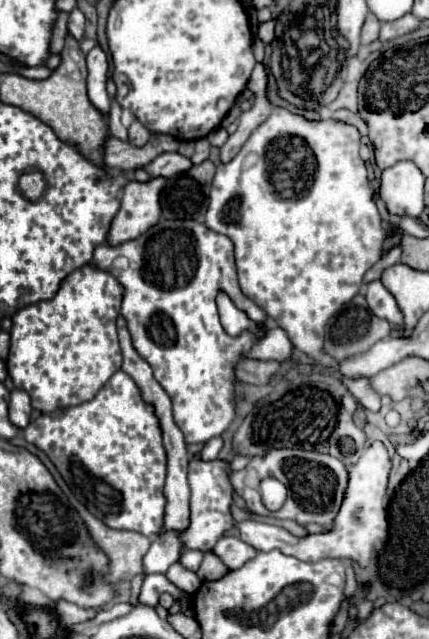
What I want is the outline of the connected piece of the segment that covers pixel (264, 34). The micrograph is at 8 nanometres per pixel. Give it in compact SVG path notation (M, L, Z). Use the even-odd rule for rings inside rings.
M276 19L266 21L266 23L260 23L260 25L258 25L258 31L256 31L258 39L264 44L267 44L268 41L273 41L275 39L274 27L276 27Z

